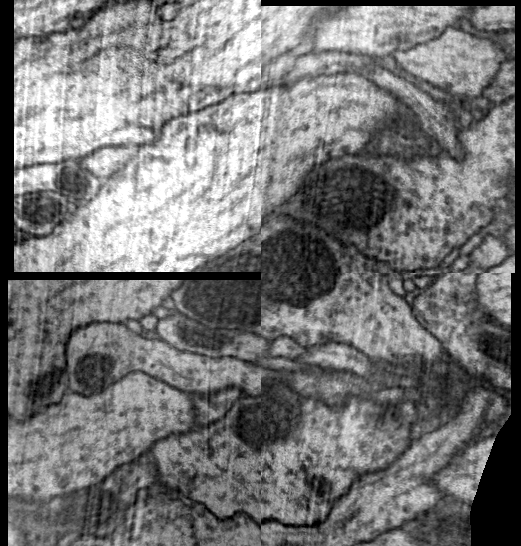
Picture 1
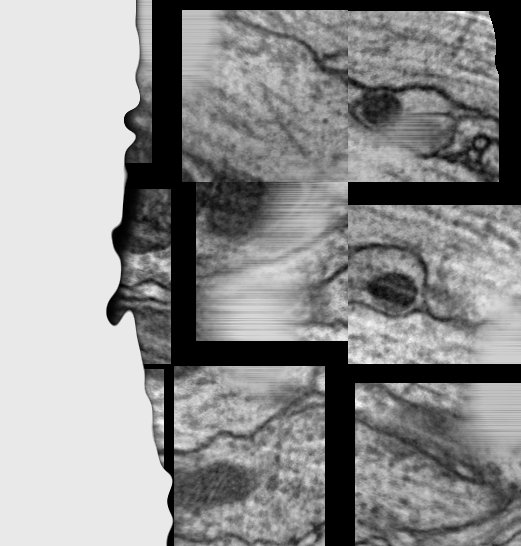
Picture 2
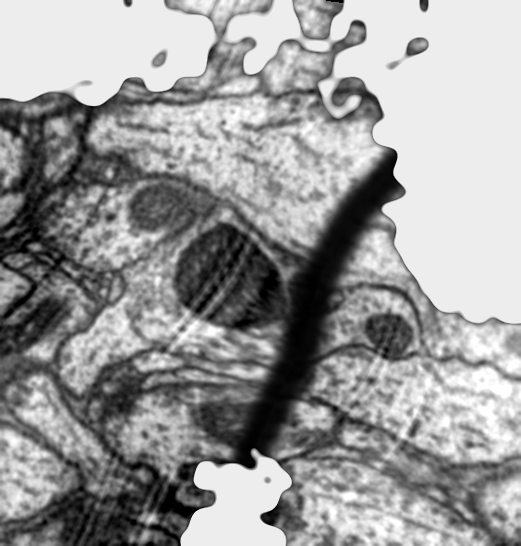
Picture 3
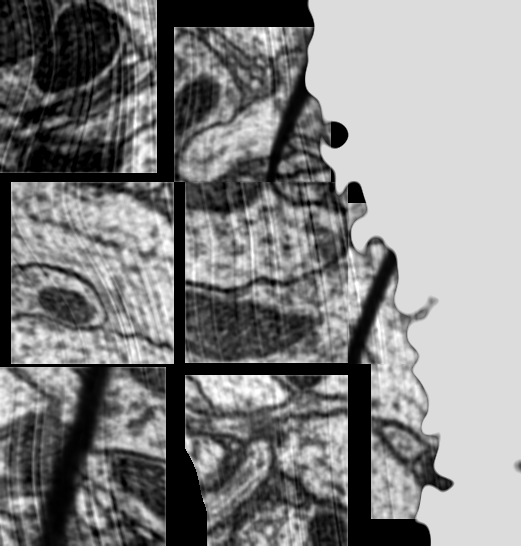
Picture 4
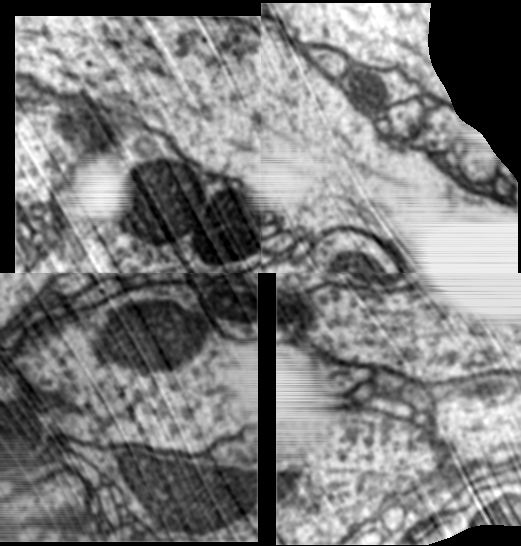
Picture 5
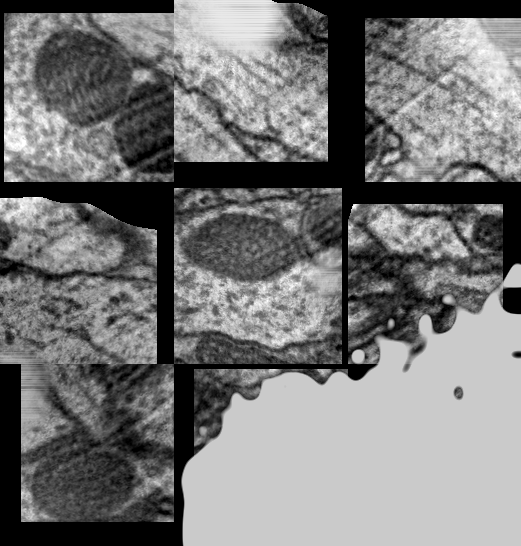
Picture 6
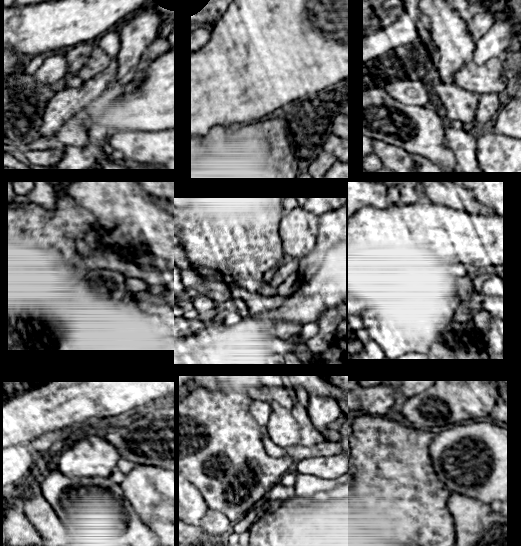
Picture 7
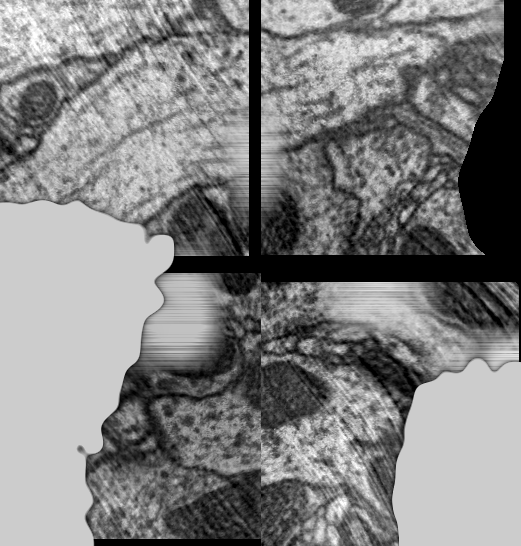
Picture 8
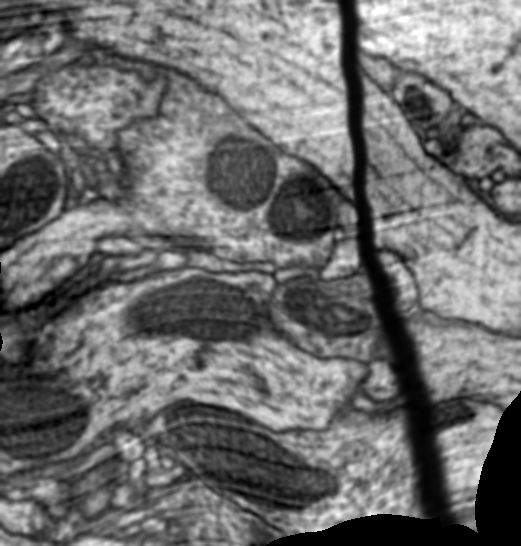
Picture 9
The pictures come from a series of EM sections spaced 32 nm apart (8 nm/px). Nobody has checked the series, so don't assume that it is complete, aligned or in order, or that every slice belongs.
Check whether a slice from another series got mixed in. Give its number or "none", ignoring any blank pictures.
7

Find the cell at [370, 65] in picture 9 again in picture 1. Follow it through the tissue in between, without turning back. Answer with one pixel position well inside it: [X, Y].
[109, 159]

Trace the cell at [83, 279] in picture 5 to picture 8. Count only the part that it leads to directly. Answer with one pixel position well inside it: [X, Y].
[355, 334]

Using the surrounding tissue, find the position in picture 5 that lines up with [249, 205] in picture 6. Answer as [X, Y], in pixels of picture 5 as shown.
[147, 290]

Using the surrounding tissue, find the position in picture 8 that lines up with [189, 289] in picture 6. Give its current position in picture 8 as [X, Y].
[316, 437]

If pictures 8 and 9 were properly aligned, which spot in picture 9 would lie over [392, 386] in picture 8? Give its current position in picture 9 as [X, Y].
[67, 311]

